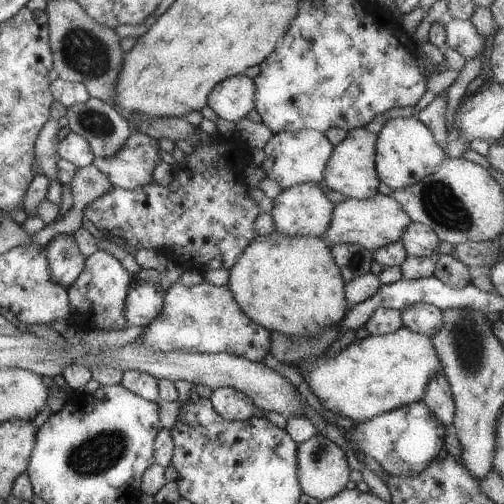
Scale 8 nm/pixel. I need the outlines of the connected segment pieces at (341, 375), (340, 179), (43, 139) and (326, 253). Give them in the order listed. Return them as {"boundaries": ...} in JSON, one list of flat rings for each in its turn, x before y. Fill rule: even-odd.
{"boundaries":[[[406,327,385,335,368,335,355,340,346,349,342,349,334,358,324,354,316,360,306,360,298,367,300,374,308,383,308,388,318,398,326,410,333,412,337,417,346,416,353,422,366,422,370,418,385,412,420,402,426,392,428,382,440,375,442,363,432,340,426,334,412,332]],[[366,127,347,131,346,138,333,146,332,156,324,170,324,184,346,198,366,200,378,194,380,179,375,169,376,139,378,136]],[[50,119,40,130,38,140,35,144,35,157,38,166,42,169,42,174,49,180,58,180,58,132,60,124,54,119]],[[274,231,272,234,258,235,238,256,236,264,229,268,229,278,226,286,236,299,246,316,258,326,263,326,270,332,280,332,286,336,304,336,320,334,322,330,337,326,347,313,345,280,340,274,340,268,334,262,331,246,324,236,286,236]]]}

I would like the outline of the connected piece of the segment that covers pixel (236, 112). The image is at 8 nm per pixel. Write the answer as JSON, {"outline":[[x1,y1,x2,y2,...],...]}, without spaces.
{"outline":[[245,74,227,78,210,90,206,104,219,118,236,123,254,110,256,85]]}

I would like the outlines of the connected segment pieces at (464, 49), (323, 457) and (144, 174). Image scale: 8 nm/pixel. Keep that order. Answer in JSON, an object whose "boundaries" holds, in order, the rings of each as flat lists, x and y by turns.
{"boundaries":[[[446,18,446,47,453,48,466,60,476,58,486,48,486,37,482,36,469,20]],[[316,434,298,444,298,480,303,493,319,501,336,496,346,489,351,472,346,452,336,443,329,440,324,434]],[[133,132,114,156,96,156,93,165,108,176,112,186,134,190,152,182,153,170,160,160,158,141,143,132]]]}

